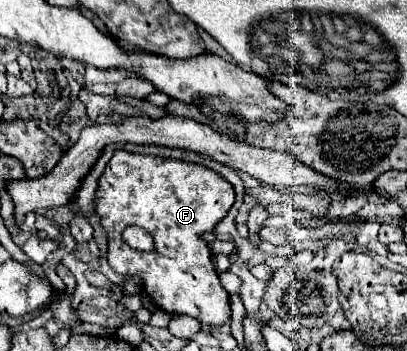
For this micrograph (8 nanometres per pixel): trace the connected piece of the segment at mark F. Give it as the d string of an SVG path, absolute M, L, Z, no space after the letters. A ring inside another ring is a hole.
M116 150L110 162L106 164L106 170L98 180L96 196L92 202L96 214L100 216L100 224L108 236L106 258L112 270L122 274L124 278L138 276L142 280L142 292L148 294L148 298L154 302L156 308L168 314L188 314L204 326L222 326L230 320L230 296L220 284L218 272L214 270L212 264L212 252L202 234L212 232L216 224L228 214L232 204L234 204L234 188L216 172L182 160L130 154L124 150ZM128 226L140 226L148 230L154 238L154 250L140 252L126 246L126 242L122 240L122 232Z

